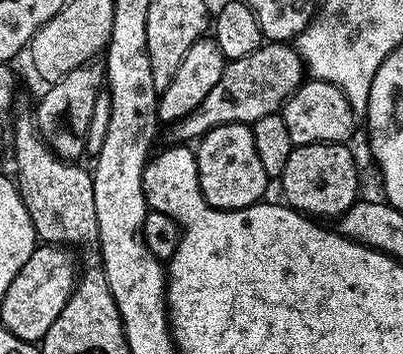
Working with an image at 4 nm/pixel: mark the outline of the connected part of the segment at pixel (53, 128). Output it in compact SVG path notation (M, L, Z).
M90 62L63 74L63 78L52 81L37 104L35 119L37 129L47 146L62 160L80 161L86 155L85 143L87 130L91 130L91 113L95 107L95 98L99 90L106 87L105 65L101 62Z

